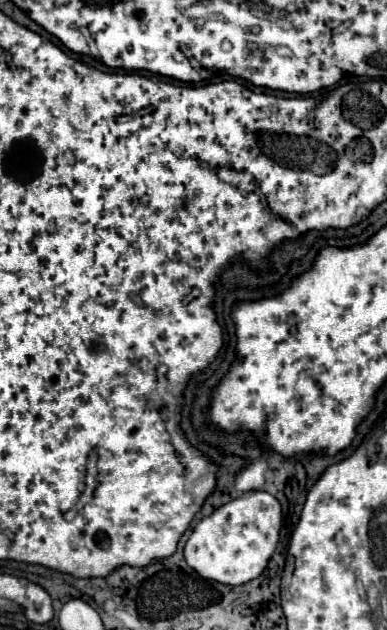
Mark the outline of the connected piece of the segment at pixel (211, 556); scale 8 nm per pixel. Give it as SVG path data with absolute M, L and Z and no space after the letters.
M253 491L201 519L185 545L185 561L205 579L243 585L263 573L281 531L281 503L267 491Z

